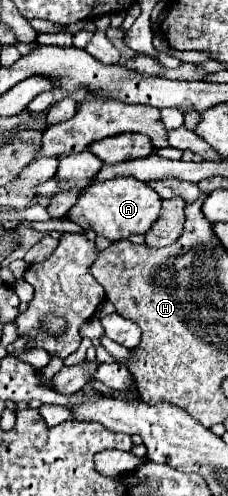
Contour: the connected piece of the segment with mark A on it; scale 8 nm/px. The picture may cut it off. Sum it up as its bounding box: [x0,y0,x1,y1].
[67,178,161,240]

